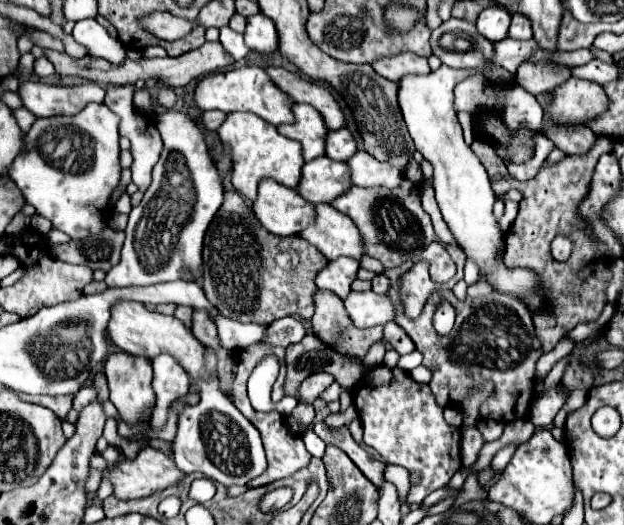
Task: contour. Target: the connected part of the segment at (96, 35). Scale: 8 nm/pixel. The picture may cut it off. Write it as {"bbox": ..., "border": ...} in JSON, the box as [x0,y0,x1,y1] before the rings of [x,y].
{"bbox":[73,18,125,66],"border":[[[93,18],[79,20],[73,28],[73,38],[87,48],[91,58],[103,58],[115,66],[125,62],[125,46],[119,38],[111,38],[103,26],[99,26]]]}

